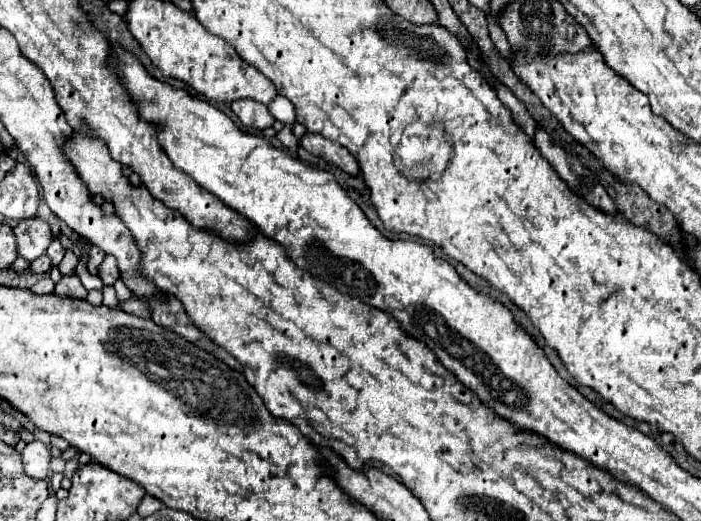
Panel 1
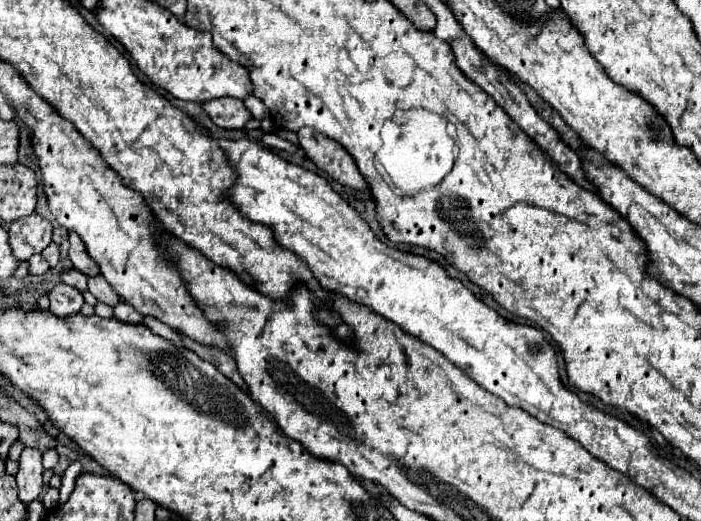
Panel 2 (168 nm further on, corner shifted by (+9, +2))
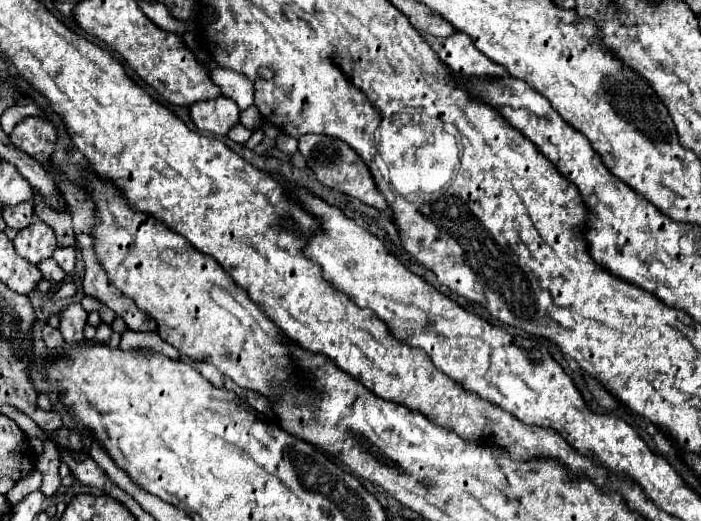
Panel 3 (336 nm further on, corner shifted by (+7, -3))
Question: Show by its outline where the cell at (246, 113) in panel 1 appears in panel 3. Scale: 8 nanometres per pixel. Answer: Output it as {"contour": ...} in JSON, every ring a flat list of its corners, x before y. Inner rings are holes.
{"contour":[[225,96,213,100,195,102,189,108,189,116,199,130,225,136,233,126,239,124,239,106]]}

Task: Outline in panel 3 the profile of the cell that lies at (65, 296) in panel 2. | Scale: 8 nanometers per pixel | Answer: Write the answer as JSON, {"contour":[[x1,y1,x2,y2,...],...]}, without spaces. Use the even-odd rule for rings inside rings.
{"contour":[[73,304,67,310,61,312,61,334,67,344,79,344,83,342,83,328,87,324,87,312,81,308,81,304]]}

